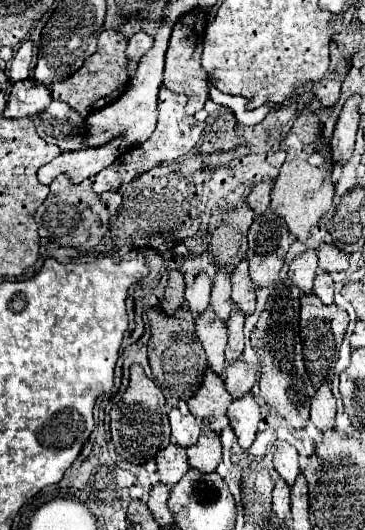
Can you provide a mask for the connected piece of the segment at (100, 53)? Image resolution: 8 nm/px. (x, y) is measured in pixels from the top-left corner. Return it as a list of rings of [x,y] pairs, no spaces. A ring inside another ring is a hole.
[[[103,30],[99,36],[97,52],[85,60],[83,68],[79,72],[75,72],[71,78],[67,78],[65,82],[53,84],[53,88],[51,88],[53,98],[67,102],[81,116],[87,116],[93,110],[99,110],[99,108],[115,102],[115,98],[119,98],[123,94],[123,90],[127,88],[130,81],[127,54],[125,54],[127,44],[129,44],[129,38],[125,38],[119,30]]]

